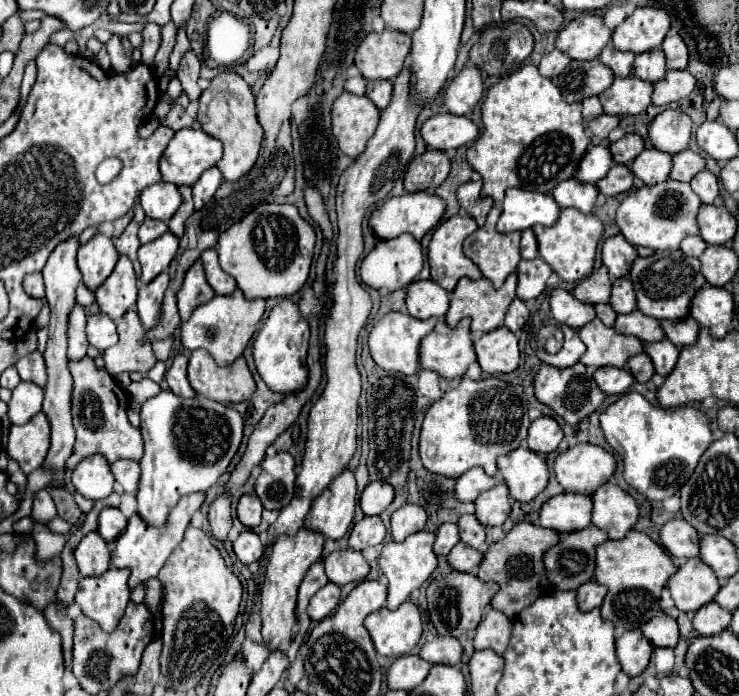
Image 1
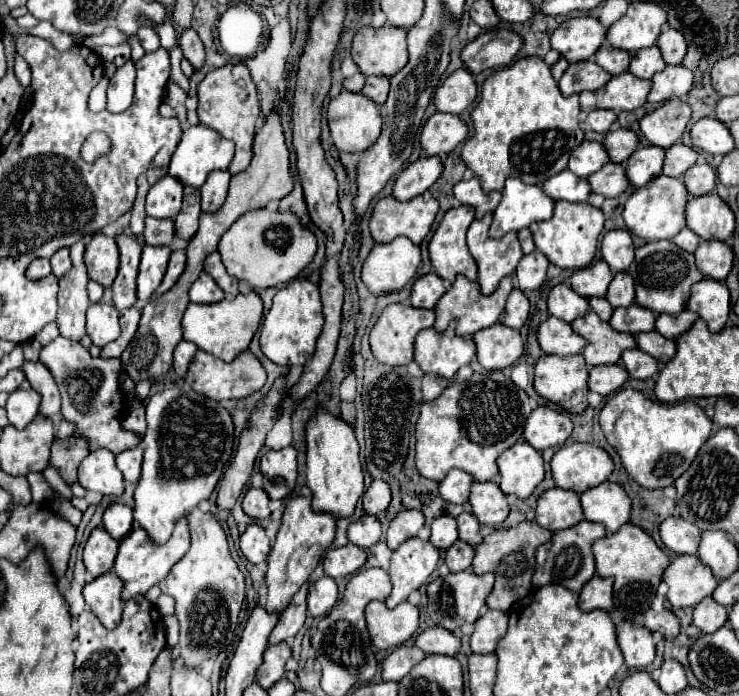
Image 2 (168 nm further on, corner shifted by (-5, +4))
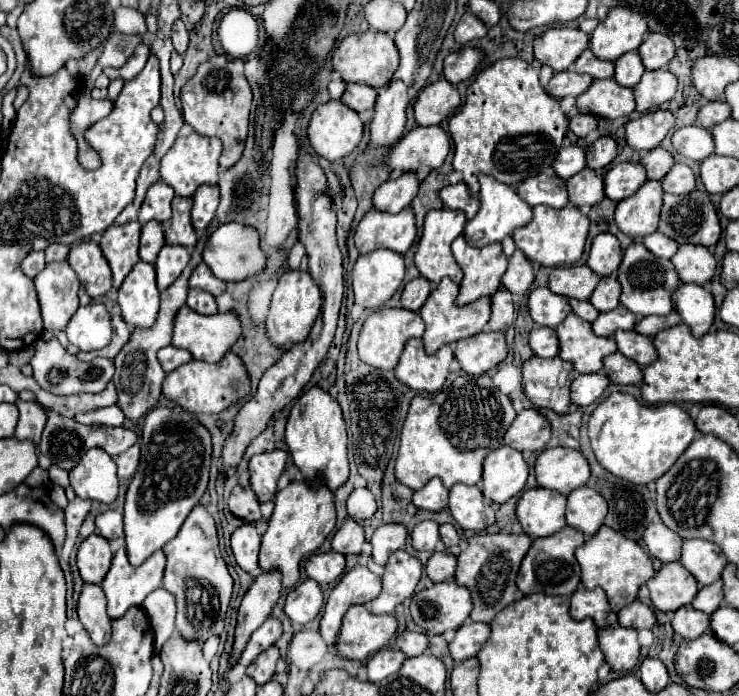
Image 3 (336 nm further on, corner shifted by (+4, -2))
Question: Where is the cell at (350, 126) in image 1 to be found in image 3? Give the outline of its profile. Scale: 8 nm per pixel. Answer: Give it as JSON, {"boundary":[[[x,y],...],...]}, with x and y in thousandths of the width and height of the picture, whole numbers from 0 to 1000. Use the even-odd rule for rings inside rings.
{"boundary":[[[444,145],[422,162],[417,203],[433,226],[460,231],[484,211],[490,188],[493,177],[482,159],[468,154],[463,145]]]}

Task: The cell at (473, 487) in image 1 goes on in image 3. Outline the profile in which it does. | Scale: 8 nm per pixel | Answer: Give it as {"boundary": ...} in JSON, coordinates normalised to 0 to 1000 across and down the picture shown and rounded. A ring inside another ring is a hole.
{"boundary":[[[582,688],[579,697],[560,708],[558,723],[576,734],[595,734],[606,728],[606,703],[595,694],[595,688]]]}

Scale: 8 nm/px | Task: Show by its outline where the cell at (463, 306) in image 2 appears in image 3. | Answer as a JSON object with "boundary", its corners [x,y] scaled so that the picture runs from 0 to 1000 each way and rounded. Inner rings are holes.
{"boundary":[[[601,398],[595,404],[595,409],[582,421],[582,427],[574,435],[574,441],[568,444],[568,453],[571,453],[574,464],[576,464],[576,476],[571,481],[571,490],[574,490],[574,499],[576,499],[579,510],[593,504],[598,496],[614,493],[620,487],[639,484],[639,481],[655,476],[655,470],[660,467],[660,458],[663,458],[663,427],[652,427],[652,430],[647,430],[641,435],[633,435],[628,441],[617,438],[617,427],[620,427],[620,409],[612,407],[612,401]]]}

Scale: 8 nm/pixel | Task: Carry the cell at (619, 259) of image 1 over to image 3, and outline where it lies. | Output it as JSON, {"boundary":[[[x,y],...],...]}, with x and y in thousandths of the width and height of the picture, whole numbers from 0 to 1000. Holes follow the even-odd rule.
{"boundary":[[[825,335],[806,338],[798,355],[796,384],[812,398],[825,398],[825,395],[834,395],[839,378],[842,378],[839,346]]]}

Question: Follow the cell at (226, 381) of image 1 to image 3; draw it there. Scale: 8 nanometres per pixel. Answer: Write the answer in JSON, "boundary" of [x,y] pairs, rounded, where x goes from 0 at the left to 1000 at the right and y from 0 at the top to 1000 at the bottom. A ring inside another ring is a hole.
{"boundary":[[[314,504],[295,522],[276,522],[276,519],[254,519],[225,539],[219,565],[238,576],[244,585],[260,593],[298,593],[309,588],[314,579],[322,579],[338,568],[338,539],[322,510]]]}

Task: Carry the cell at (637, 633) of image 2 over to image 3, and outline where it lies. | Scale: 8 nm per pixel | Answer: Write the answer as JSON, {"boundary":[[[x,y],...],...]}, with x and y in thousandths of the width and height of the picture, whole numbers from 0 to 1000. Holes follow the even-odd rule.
{"boundary":[[[831,895],[809,909],[809,924],[823,955],[831,964],[850,967],[863,955],[866,927],[861,907],[839,901],[839,895]]]}

